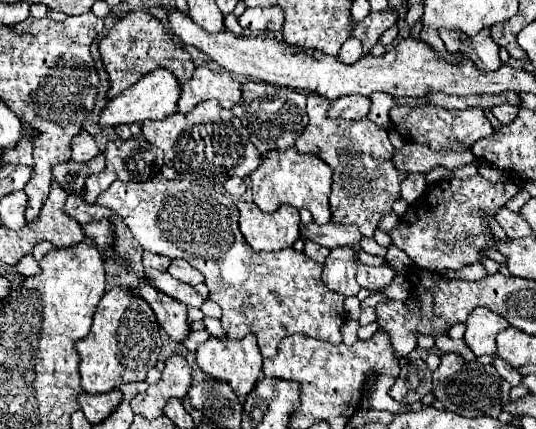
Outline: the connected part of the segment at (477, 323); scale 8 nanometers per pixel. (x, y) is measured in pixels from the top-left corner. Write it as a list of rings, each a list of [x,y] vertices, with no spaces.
[[[477,307],[467,317],[467,323],[465,323],[467,329],[465,329],[463,341],[477,357],[495,353],[495,337],[507,325],[509,323],[505,323],[505,319],[501,319],[497,313],[485,307]]]

